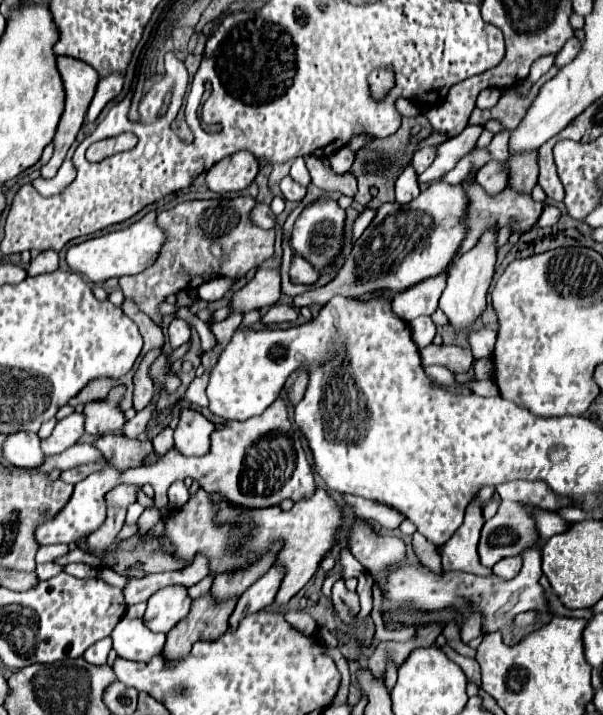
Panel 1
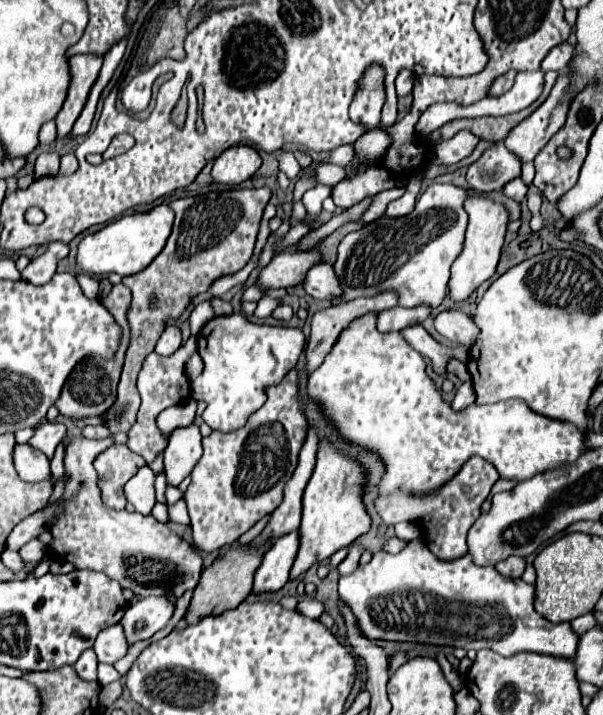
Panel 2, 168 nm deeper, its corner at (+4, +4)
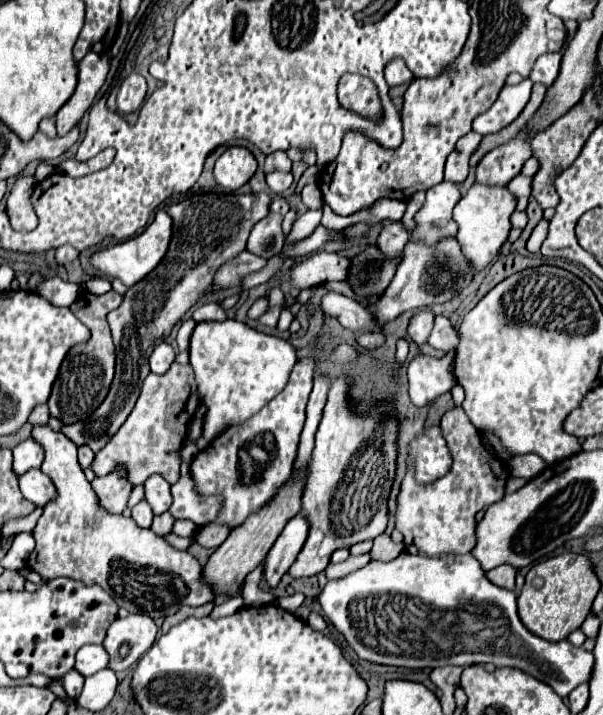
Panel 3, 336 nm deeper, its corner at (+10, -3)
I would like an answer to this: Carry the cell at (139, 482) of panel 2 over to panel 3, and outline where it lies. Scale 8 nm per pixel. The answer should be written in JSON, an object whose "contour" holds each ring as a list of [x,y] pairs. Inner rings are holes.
{"contour":[[[142,500],[140,504],[136,504],[136,506],[132,508],[132,518],[134,518],[134,522],[136,522],[140,528],[150,528],[154,514],[152,514],[152,510],[148,508],[148,504]]]}

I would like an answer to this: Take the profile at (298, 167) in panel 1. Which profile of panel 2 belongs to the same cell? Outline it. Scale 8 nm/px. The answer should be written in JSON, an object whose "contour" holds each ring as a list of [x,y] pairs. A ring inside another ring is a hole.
{"contour":[[[284,153],[280,155],[280,169],[290,177],[290,179],[296,179],[300,175],[300,165],[296,161],[296,157],[292,153]]]}

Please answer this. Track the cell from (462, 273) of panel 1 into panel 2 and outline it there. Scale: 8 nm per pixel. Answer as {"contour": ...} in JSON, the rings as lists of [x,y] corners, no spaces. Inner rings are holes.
{"contour":[[[468,197],[464,203],[470,223],[466,231],[466,241],[462,253],[456,257],[452,269],[450,269],[450,301],[452,303],[462,303],[466,301],[486,279],[490,279],[496,273],[496,265],[500,259],[500,251],[504,245],[504,233],[508,225],[508,213],[500,203],[494,203],[484,197]]]}

